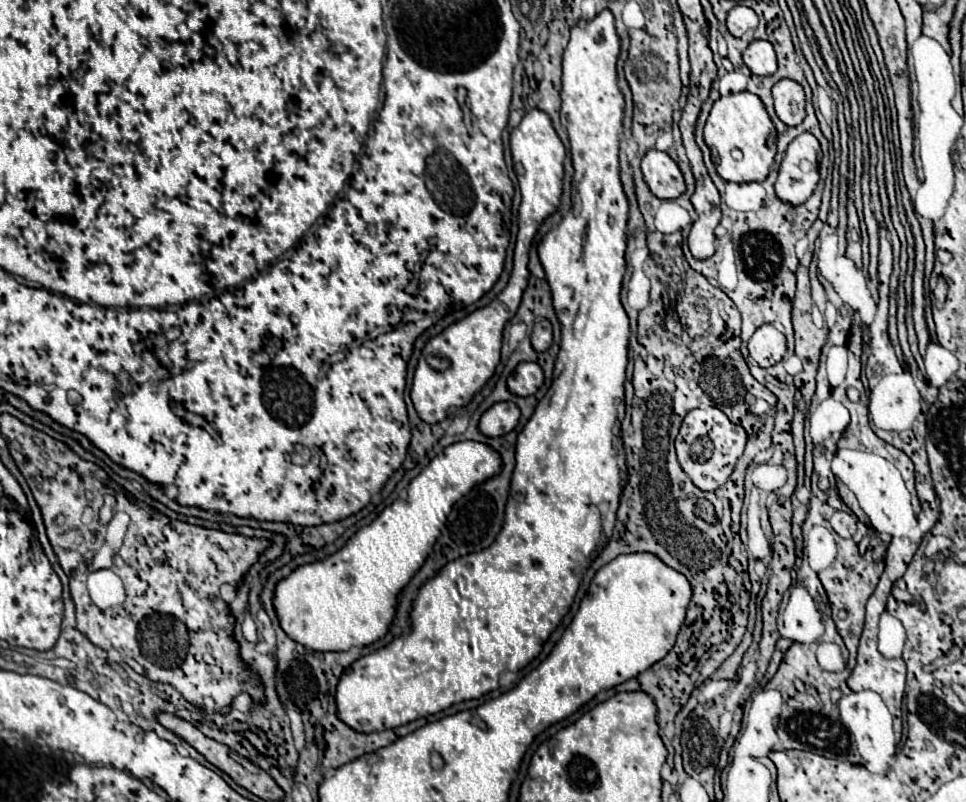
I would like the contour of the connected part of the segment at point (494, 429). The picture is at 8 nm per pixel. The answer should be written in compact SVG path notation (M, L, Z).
M504 401L504 403L496 403L492 405L482 417L480 417L480 423L478 423L478 429L486 435L486 437L502 437L506 433L510 433L516 423L520 419L520 409L510 403L510 401Z

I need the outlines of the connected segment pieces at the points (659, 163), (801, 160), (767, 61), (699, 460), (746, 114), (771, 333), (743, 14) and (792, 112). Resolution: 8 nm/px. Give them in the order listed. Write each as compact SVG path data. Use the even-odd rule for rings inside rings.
M658 149L646 151L642 157L642 175L650 191L658 199L676 199L684 193L684 177L678 169L678 165L668 157L668 153L662 153Z
M798 135L786 149L786 157L780 163L774 191L780 201L788 205L802 205L818 183L818 151L820 143L814 135Z
M752 41L742 53L746 67L754 75L772 75L776 73L776 53L768 41Z
M716 407L690 411L684 417L680 433L676 437L678 463L684 473L692 479L692 483L702 491L716 491L728 481L738 457L744 451L744 445L746 431L740 425L730 423L730 419Z
M742 91L720 97L712 105L710 117L704 125L704 141L712 153L714 167L724 181L750 183L768 177L776 155L776 129L758 95Z
M762 325L748 341L750 357L756 359L760 367L776 365L786 353L786 337L774 325Z
M736 5L734 9L730 9L728 19L726 19L726 27L734 37L744 37L748 31L754 31L758 27L758 17L750 7L744 5Z
M782 79L772 87L774 107L778 119L788 125L796 127L804 121L804 91L796 81Z

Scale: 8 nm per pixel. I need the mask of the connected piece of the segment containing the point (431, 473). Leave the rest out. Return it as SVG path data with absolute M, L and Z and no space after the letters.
M464 441L446 447L442 455L436 455L428 463L428 467L424 467L424 471L412 479L412 483L408 485L408 497L404 501L388 505L370 525L358 529L358 533L354 533L348 539L348 543L334 555L322 561L300 565L288 577L278 581L272 605L284 633L312 651L348 651L350 647L370 645L382 635L386 635L394 619L396 595L422 567L424 559L428 557L440 535L442 521L436 509L448 509L450 505L454 505L456 499L466 495L476 483L482 483L498 475L500 467L502 467L500 455L484 443Z

